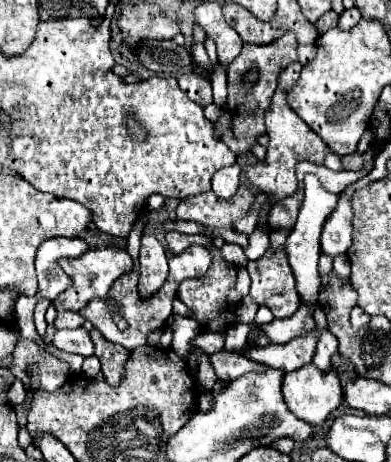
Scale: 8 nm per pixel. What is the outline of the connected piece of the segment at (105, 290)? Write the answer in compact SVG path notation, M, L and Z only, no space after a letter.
M122 248L88 250L80 258L74 258L74 260L64 258L64 260L60 260L60 264L66 270L66 274L72 278L74 284L72 284L72 288L68 288L66 292L62 292L54 300L58 312L64 312L64 310L80 310L80 308L84 308L94 298L106 300L110 296L110 288L112 288L114 280L118 280L122 274L126 274L126 272L130 272L134 268L134 262L132 262L130 254L126 250L122 250Z

